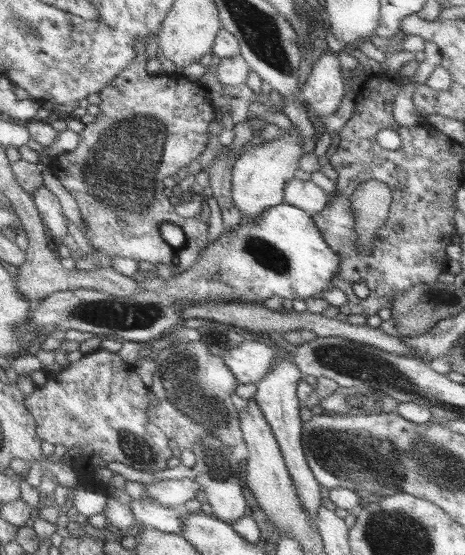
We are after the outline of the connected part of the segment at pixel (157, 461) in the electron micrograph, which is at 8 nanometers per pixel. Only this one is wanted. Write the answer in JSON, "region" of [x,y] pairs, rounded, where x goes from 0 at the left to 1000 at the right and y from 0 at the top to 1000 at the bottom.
{"region":[[[213,627],[206,632],[187,638],[187,641],[178,641],[168,652],[157,652],[144,663],[129,667],[120,672],[118,685],[101,685],[97,694],[88,697],[77,695],[75,703],[65,712],[56,714],[56,726],[62,741],[75,750],[84,769],[86,787],[95,791],[97,796],[105,796],[105,800],[135,800],[144,814],[163,811],[153,829],[148,829],[148,838],[170,858],[174,858],[174,861],[178,861],[178,865],[196,865],[196,850],[204,852],[213,843],[228,841],[234,832],[265,832],[273,836],[273,840],[290,843],[290,847],[303,847],[303,850],[335,852],[361,847],[359,832],[363,832],[363,827],[370,823],[368,807],[359,800],[359,784],[338,771],[338,768],[325,764],[320,753],[316,753],[316,746],[312,746],[316,735],[325,732],[320,715],[316,714],[320,714],[320,697],[312,695],[305,681],[295,674],[290,656],[273,656],[258,645],[256,638],[230,634],[228,631]]]}

